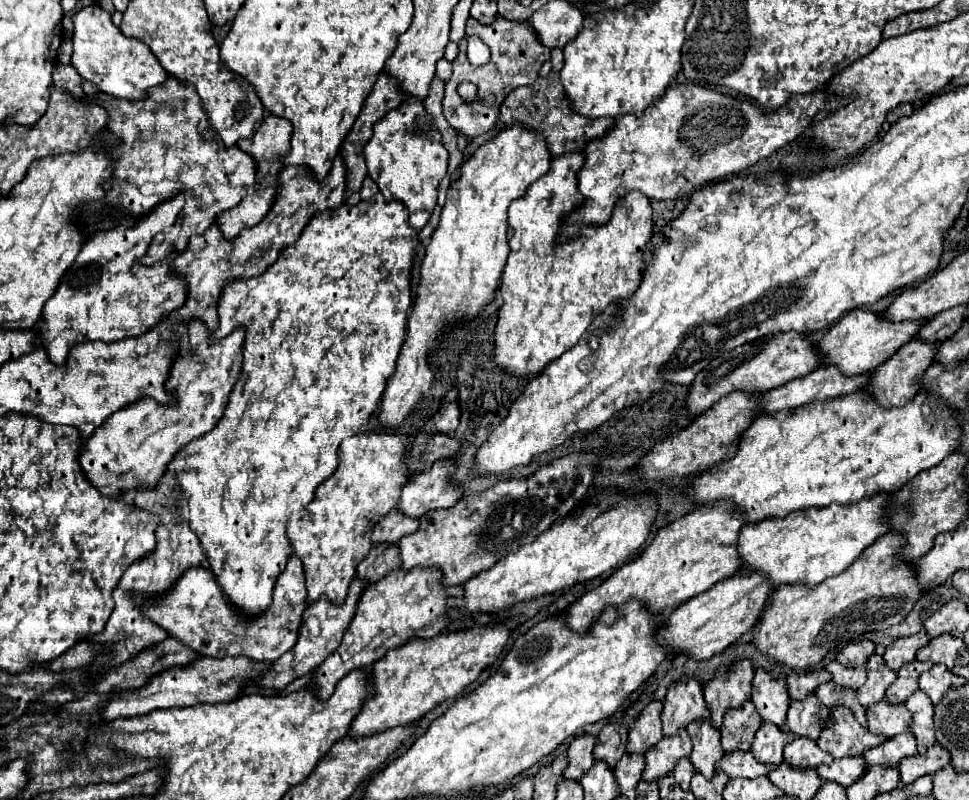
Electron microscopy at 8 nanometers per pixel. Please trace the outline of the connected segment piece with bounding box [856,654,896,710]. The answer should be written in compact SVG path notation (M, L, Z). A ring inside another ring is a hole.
M874 654L866 662L866 674L868 674L868 680L860 690L856 690L856 694L858 694L858 702L868 710L870 706L874 706L886 698L888 686L896 680L896 672L892 672L886 666L882 656Z

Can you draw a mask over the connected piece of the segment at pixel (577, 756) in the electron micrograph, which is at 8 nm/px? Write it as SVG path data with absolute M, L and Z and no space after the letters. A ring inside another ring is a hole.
M590 734L572 740L568 748L568 768L562 774L564 780L580 780L594 766L594 758L592 758L594 744L596 742Z

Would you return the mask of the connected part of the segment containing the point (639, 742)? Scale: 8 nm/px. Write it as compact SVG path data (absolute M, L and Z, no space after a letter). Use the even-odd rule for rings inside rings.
M650 702L642 710L640 718L636 718L636 722L630 726L626 744L628 754L646 754L664 738L660 714L662 714L662 702Z

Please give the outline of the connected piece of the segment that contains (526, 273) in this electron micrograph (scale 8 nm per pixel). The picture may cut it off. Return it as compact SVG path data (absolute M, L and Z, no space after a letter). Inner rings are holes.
M582 152L564 154L564 158L552 160L548 174L536 180L522 198L512 202L512 208L508 210L510 256L500 282L502 306L498 310L498 322L494 328L496 332L492 360L514 378L538 376L548 366L548 362L560 358L586 332L590 332L596 316L600 316L610 304L630 298L640 284L640 270L644 270L644 246L648 244L652 234L650 200L640 192L628 192L624 198L620 198L608 224L596 228L586 226L578 240L568 240L564 244L552 246L552 238L556 238L558 234L562 216L566 216L584 200L576 186L580 158Z

